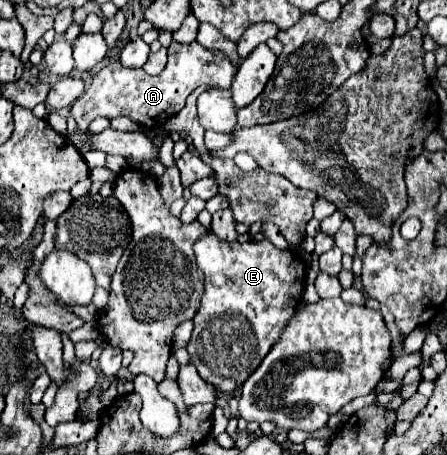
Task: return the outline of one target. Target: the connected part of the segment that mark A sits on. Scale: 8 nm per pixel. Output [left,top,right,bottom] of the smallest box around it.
[70,41,236,131]

